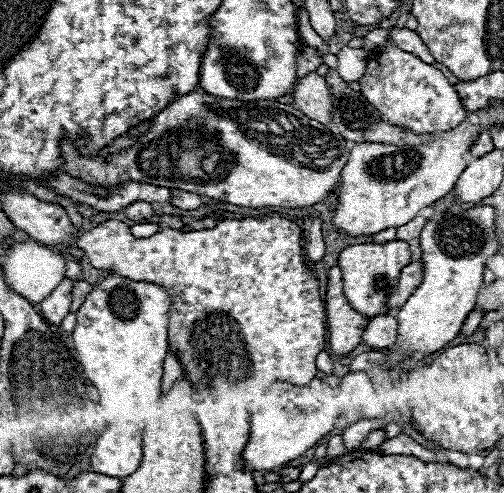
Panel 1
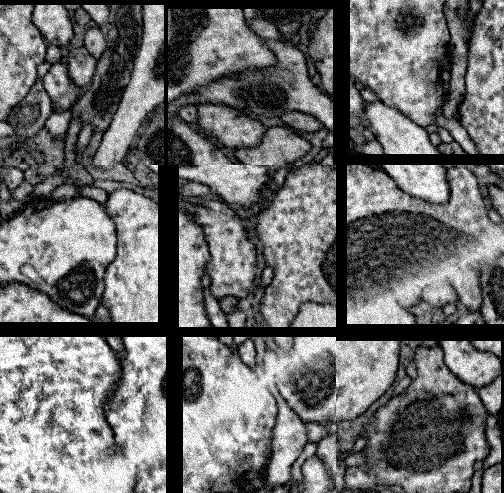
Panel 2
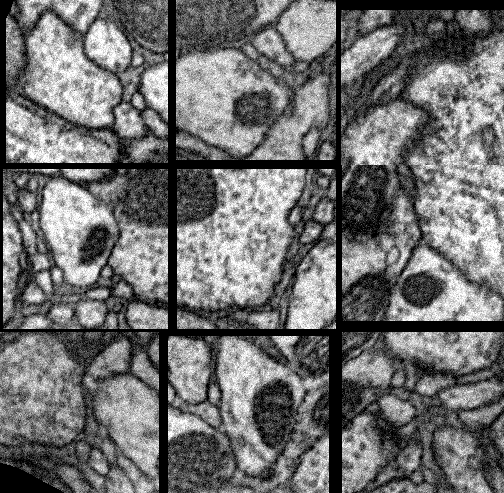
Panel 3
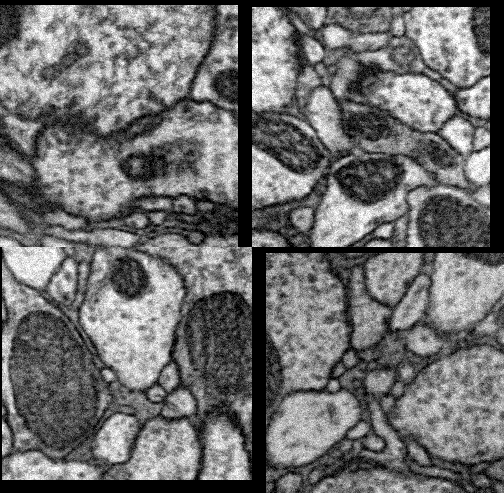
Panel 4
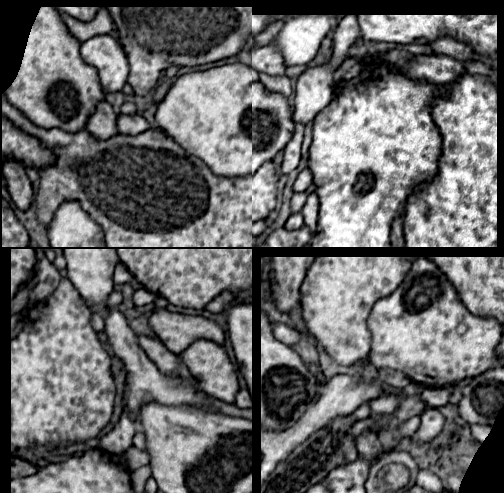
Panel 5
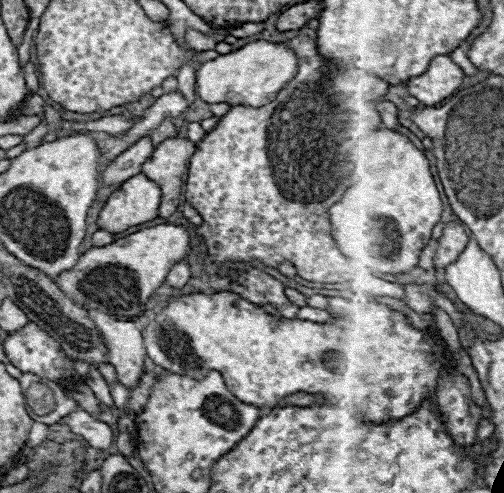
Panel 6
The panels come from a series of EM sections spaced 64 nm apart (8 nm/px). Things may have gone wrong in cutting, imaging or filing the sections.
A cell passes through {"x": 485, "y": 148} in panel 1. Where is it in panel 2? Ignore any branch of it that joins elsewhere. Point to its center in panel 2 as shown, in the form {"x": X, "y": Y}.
{"x": 82, "y": 65}

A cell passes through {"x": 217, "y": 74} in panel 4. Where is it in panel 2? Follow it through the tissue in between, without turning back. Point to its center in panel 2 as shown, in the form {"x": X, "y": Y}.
{"x": 69, "y": 242}

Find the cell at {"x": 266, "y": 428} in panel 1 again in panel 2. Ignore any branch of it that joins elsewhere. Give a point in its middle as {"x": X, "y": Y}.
{"x": 407, "y": 147}

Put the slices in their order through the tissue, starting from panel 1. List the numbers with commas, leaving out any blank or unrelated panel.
1, 3, 4, 6, 5, 2

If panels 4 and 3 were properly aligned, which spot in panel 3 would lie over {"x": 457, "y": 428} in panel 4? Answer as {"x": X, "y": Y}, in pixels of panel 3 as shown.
{"x": 14, "y": 373}

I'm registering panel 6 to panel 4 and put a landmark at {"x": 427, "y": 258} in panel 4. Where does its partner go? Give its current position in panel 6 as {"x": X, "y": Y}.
{"x": 97, "y": 205}

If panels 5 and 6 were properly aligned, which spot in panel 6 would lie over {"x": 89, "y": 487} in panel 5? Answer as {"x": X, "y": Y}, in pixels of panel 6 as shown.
{"x": 3, "y": 94}

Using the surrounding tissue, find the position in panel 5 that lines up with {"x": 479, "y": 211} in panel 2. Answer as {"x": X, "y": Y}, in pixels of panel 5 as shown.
{"x": 42, "y": 184}

